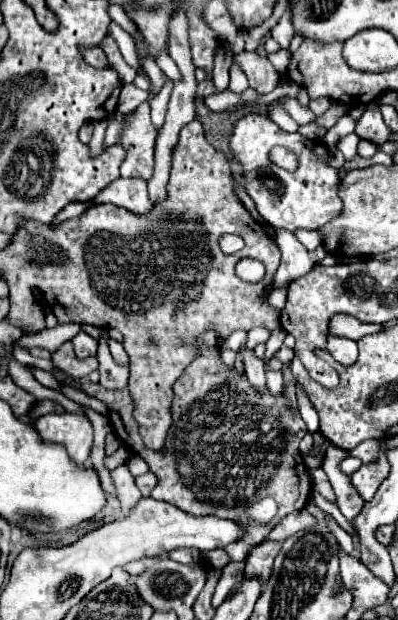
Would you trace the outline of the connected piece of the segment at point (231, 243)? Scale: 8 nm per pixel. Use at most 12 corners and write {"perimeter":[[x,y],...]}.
{"perimeter":[[225,235],[221,251],[225,255],[237,253],[243,247],[243,239]]}

